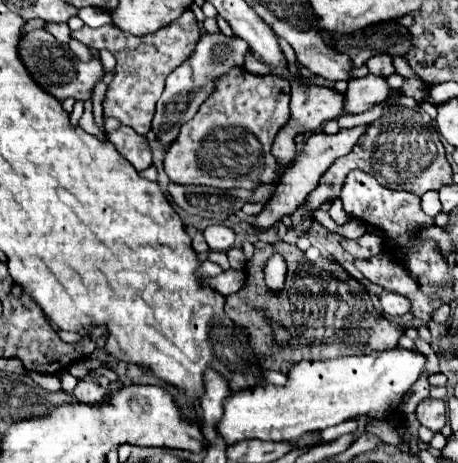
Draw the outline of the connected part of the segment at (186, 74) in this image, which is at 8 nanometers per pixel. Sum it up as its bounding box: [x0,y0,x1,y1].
[152,34,248,148]

